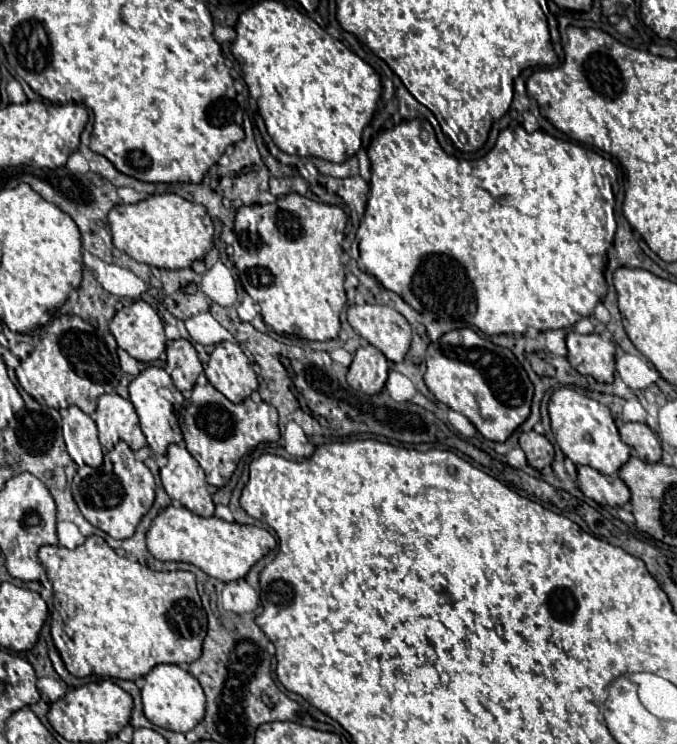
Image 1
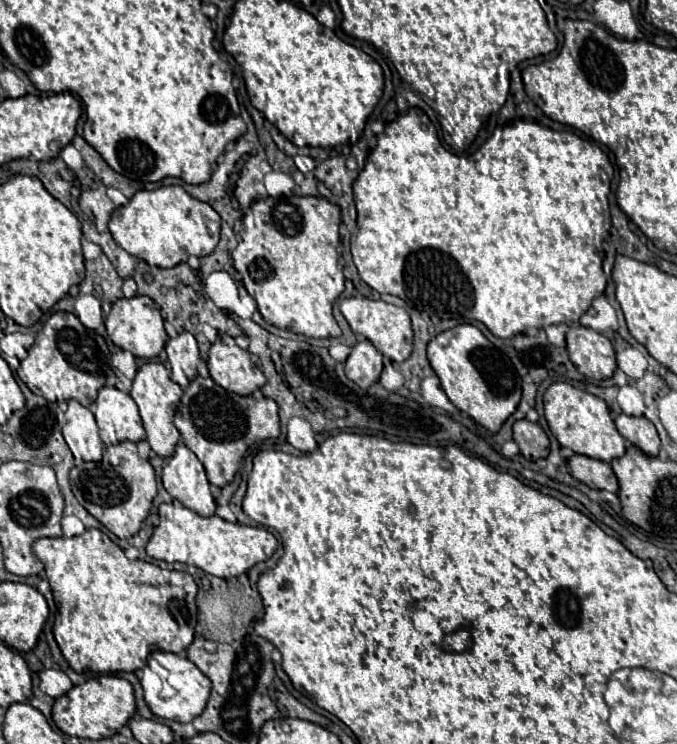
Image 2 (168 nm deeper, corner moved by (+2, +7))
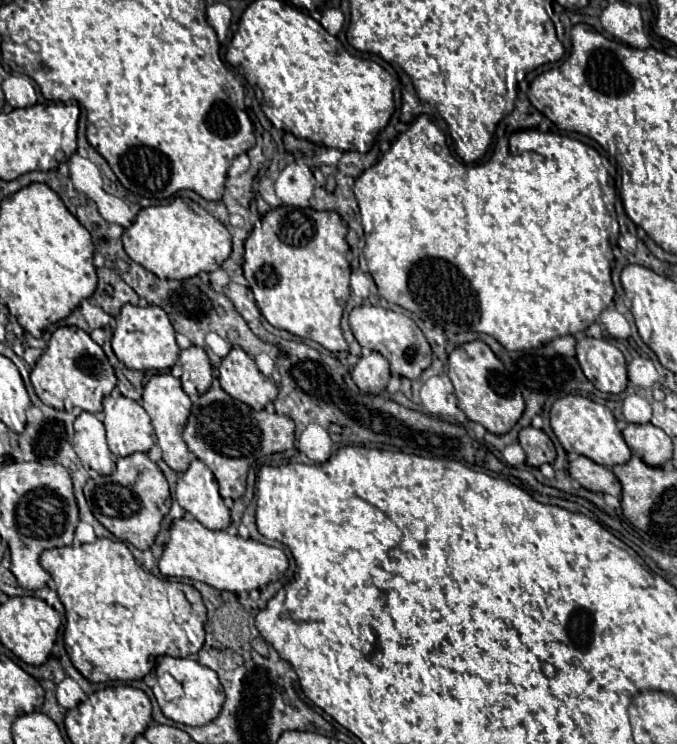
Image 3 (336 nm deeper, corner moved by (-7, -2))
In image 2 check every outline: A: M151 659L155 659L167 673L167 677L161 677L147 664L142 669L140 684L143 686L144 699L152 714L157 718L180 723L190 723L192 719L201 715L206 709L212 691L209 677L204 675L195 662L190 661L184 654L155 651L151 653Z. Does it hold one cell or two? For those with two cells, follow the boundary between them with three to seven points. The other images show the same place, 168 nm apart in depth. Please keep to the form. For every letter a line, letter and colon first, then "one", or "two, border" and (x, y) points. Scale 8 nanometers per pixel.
A: one

